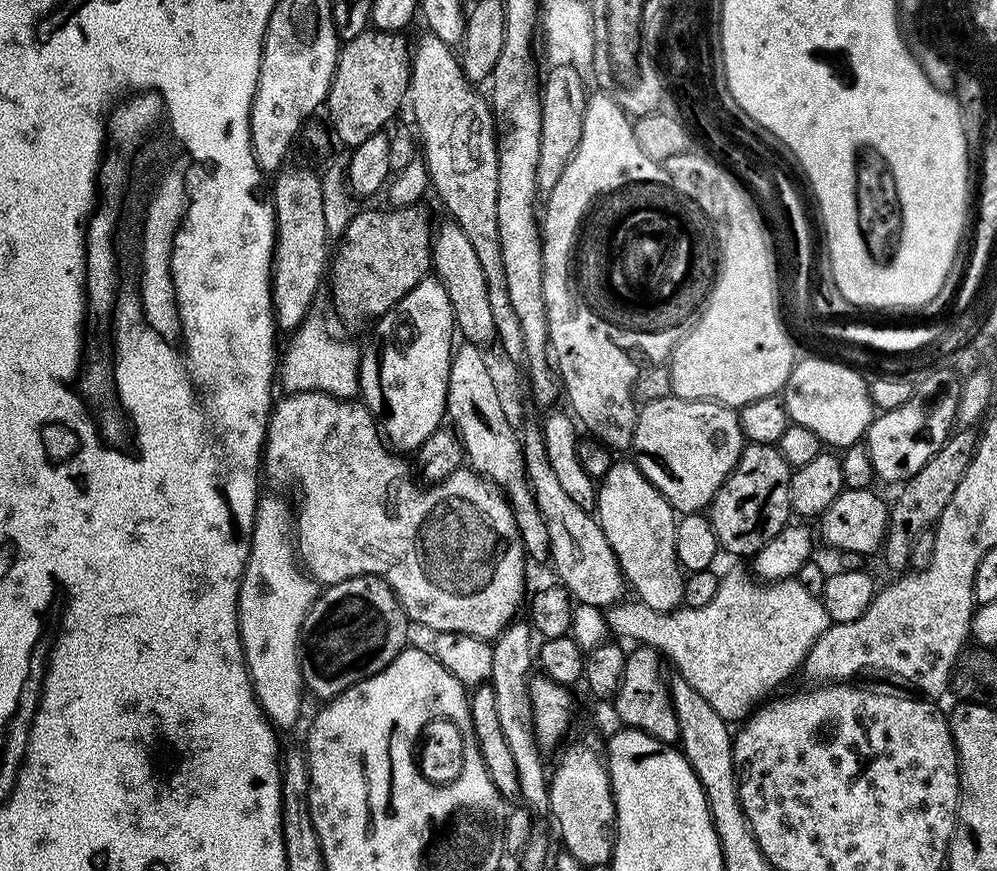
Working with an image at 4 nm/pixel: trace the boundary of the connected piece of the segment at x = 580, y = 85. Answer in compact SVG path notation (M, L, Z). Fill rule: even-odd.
M571 64L558 65L547 69L548 77L542 80L541 93L541 146L538 150L538 174L536 187L541 193L551 192L553 186L562 178L562 170L578 150L582 138L582 122L588 105L589 89L584 89L584 80L579 67Z

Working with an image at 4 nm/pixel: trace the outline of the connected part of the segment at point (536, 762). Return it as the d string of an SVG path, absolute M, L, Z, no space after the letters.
M513 622L504 629L502 635L497 636L492 644L494 654L494 666L490 677L490 685L494 692L494 700L497 703L498 719L502 726L502 735L506 738L506 744L510 748L511 757L514 758L514 766L517 768L517 783L519 784L519 795L524 795L524 800L528 804L533 804L536 808L543 809L548 802L548 781L546 768L544 772L544 760L540 757L541 747L538 745L535 732L532 730L532 700L528 697L530 687L530 675L532 664L534 668L534 644L532 648L532 636L534 632L527 623Z

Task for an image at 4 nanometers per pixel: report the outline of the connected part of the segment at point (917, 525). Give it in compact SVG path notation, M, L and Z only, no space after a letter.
M956 430L948 440L930 458L916 474L904 481L896 496L896 504L891 505L888 518L888 535L884 538L882 557L892 568L907 569L913 537L924 529L931 529L939 520L942 510L954 498L954 490L958 490L958 482L962 482L962 474L966 474L966 466L970 466L972 456L976 453L978 436L972 430Z

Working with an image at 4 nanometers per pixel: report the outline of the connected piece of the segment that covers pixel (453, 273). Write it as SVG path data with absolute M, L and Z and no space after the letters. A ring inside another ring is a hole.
M455 222L439 225L432 242L432 267L435 275L446 286L454 310L459 335L469 344L485 346L497 339L494 313L490 310L490 298L486 298L486 274L482 274L482 262L470 246L470 238Z

